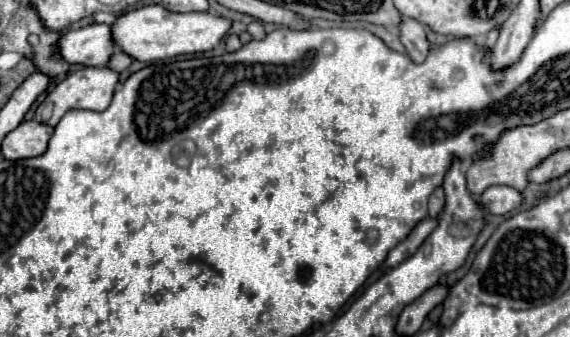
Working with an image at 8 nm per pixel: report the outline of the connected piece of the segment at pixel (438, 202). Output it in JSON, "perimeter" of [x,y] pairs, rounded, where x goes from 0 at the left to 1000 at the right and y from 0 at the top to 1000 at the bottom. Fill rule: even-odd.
{"perimeter":[[[767,555],[753,585],[753,644],[767,644],[777,614],[781,614],[781,573],[774,555]]]}

